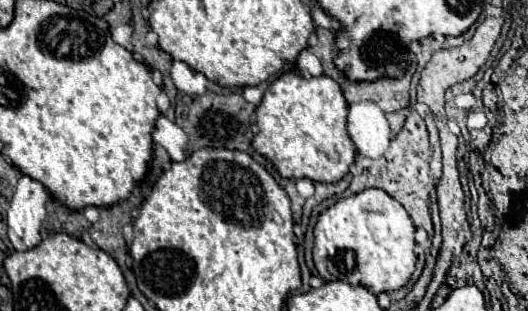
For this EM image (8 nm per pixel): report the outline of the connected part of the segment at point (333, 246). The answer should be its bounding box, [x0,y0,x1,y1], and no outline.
[314,189,414,295]

